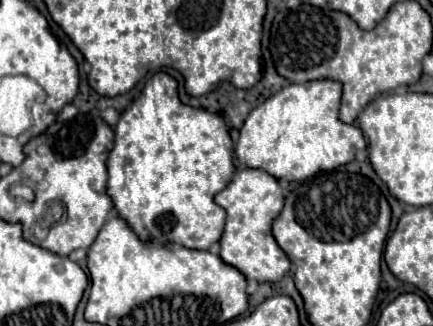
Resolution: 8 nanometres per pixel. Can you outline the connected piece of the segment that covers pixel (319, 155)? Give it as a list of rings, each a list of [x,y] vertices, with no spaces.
[[[316,79],[316,81],[306,81],[302,85],[298,83],[286,85],[248,115],[248,119],[240,129],[240,139],[234,151],[236,157],[248,167],[264,169],[276,179],[286,179],[286,181],[304,181],[318,171],[332,171],[340,165],[350,163],[356,157],[356,151],[366,149],[366,139],[356,125],[348,125],[338,119],[340,95],[342,95],[342,85],[332,79]]]

